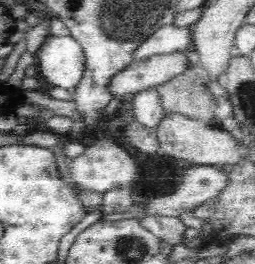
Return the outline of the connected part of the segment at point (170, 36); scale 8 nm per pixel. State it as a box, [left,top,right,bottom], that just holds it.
[132,24,189,62]

